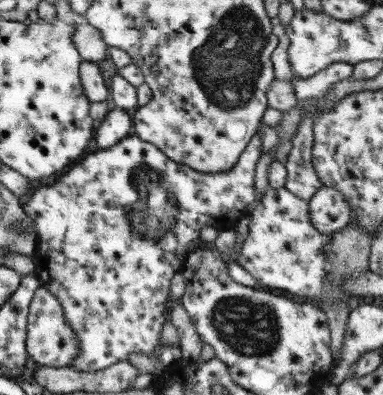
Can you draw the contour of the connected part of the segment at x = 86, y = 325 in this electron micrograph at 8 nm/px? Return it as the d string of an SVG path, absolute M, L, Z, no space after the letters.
M258 129L239 154L237 162L229 170L217 173L197 173L184 164L173 162L150 142L141 140L137 135L129 134L109 148L97 149L85 154L77 164L69 166L69 170L65 169L65 173L57 182L49 184L49 186L37 186L29 192L29 196L22 206L25 215L31 219L35 225L35 231L37 231L37 248L30 256L33 265L35 265L33 273L40 279L40 284L57 299L63 309L65 324L69 326L69 330L73 330L74 337L78 340L79 352L69 367L81 372L98 371L116 362L125 361L128 354L139 353L152 356L160 348L160 332L167 326L165 304L169 301L170 280L175 273L181 272L189 254L187 248L193 246L195 242L200 242L199 232L205 226L211 226L217 233L234 230L241 218L251 214L249 206L254 206L256 202L259 202L259 197L255 197L255 188L253 188L253 173L255 163L261 153L261 147L262 142Z

